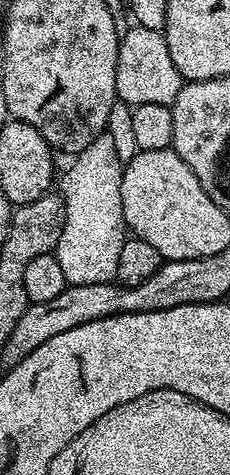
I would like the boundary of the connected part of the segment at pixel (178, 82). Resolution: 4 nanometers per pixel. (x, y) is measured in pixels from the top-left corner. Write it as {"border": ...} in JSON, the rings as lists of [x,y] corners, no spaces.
{"border":[[[132,25],[128,32],[125,30],[121,34],[116,62],[116,97],[121,104],[128,103],[129,108],[138,105],[171,105],[185,82],[178,73],[178,65],[174,65],[170,58],[163,31]]]}

